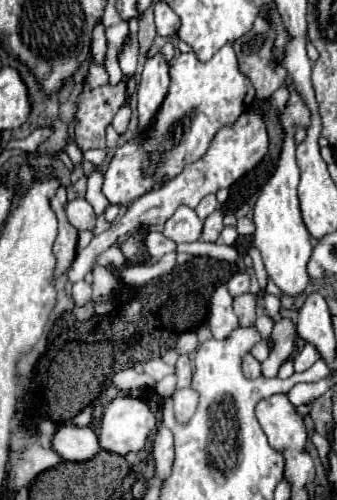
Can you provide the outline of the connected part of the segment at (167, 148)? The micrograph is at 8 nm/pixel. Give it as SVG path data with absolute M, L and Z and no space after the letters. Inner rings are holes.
M227 42L207 62L197 60L195 52L179 54L179 58L171 62L169 76L169 94L159 110L159 118L155 120L149 138L135 138L117 148L117 154L105 172L103 194L111 204L125 206L149 190L159 188L161 180L175 178L187 164L199 160L207 152L207 146L219 126L229 126L235 118L239 118L239 114L243 114L245 96L247 102L253 102L255 98L251 80L239 70L233 42Z

